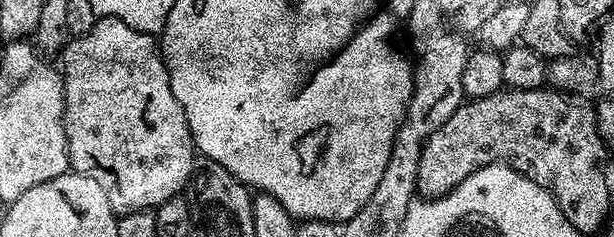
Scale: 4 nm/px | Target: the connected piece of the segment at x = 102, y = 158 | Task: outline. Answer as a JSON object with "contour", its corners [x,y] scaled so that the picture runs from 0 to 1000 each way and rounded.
{"contour":[[[161,72],[156,76],[155,101],[142,139],[117,160],[107,186],[106,211],[99,232],[99,253],[103,249],[99,312],[103,321],[103,380],[106,388],[103,536],[109,553],[109,679],[114,717],[124,738],[151,747],[151,764],[163,772],[171,797],[171,831],[178,831],[178,865],[191,899],[238,890],[261,873],[269,848],[280,840],[283,823],[293,819],[309,776],[314,726],[321,705],[321,684],[318,688],[318,671],[321,675],[321,624],[316,586],[311,578],[311,549],[305,523],[301,477],[295,460],[288,409],[282,409],[279,304],[272,295],[264,228],[256,211],[254,169],[251,181],[246,165],[251,160],[241,135],[217,122],[210,105],[204,105],[204,89],[179,72]]]}

